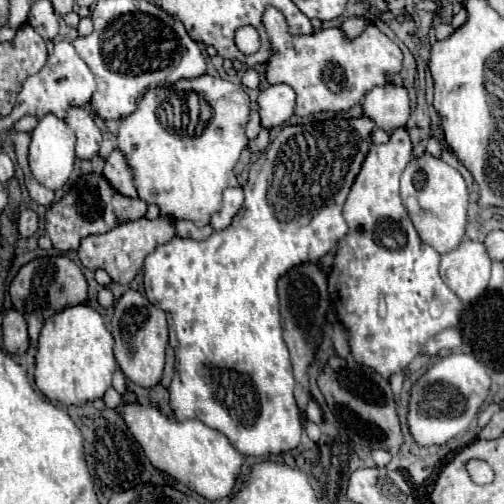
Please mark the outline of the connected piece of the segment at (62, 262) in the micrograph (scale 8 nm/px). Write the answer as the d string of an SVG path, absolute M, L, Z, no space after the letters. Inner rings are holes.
M66 256L36 258L18 270L16 278L10 284L10 298L12 298L14 308L24 314L24 318L28 322L30 342L36 344L42 324L54 312L88 300L88 284L86 284L86 278L84 278L80 266L76 266L70 258L66 258Z

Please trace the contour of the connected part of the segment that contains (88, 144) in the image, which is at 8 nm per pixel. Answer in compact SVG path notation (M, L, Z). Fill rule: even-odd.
M70 106L66 110L66 124L76 132L76 156L88 158L88 160L96 156L102 134L94 124L92 116L80 106Z

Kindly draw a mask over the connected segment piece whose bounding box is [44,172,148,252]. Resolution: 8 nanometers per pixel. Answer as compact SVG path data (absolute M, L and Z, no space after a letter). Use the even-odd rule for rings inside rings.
M96 172L82 174L68 190L68 194L62 196L56 204L52 204L44 214L44 228L54 244L56 250L68 252L78 250L80 242L90 234L102 234L112 228L116 228L122 222L138 220L146 214L148 204L140 198L128 198L122 196L116 188L110 186L110 182Z

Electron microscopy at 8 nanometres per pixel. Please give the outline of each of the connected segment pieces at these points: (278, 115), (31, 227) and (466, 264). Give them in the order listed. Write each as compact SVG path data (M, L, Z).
M286 84L268 86L258 94L258 114L262 128L272 130L282 126L294 114L294 90Z
M22 210L18 218L18 232L22 238L32 236L38 230L38 214L34 210Z
M462 240L458 248L442 256L440 276L462 302L476 300L490 280L492 258L482 242Z

